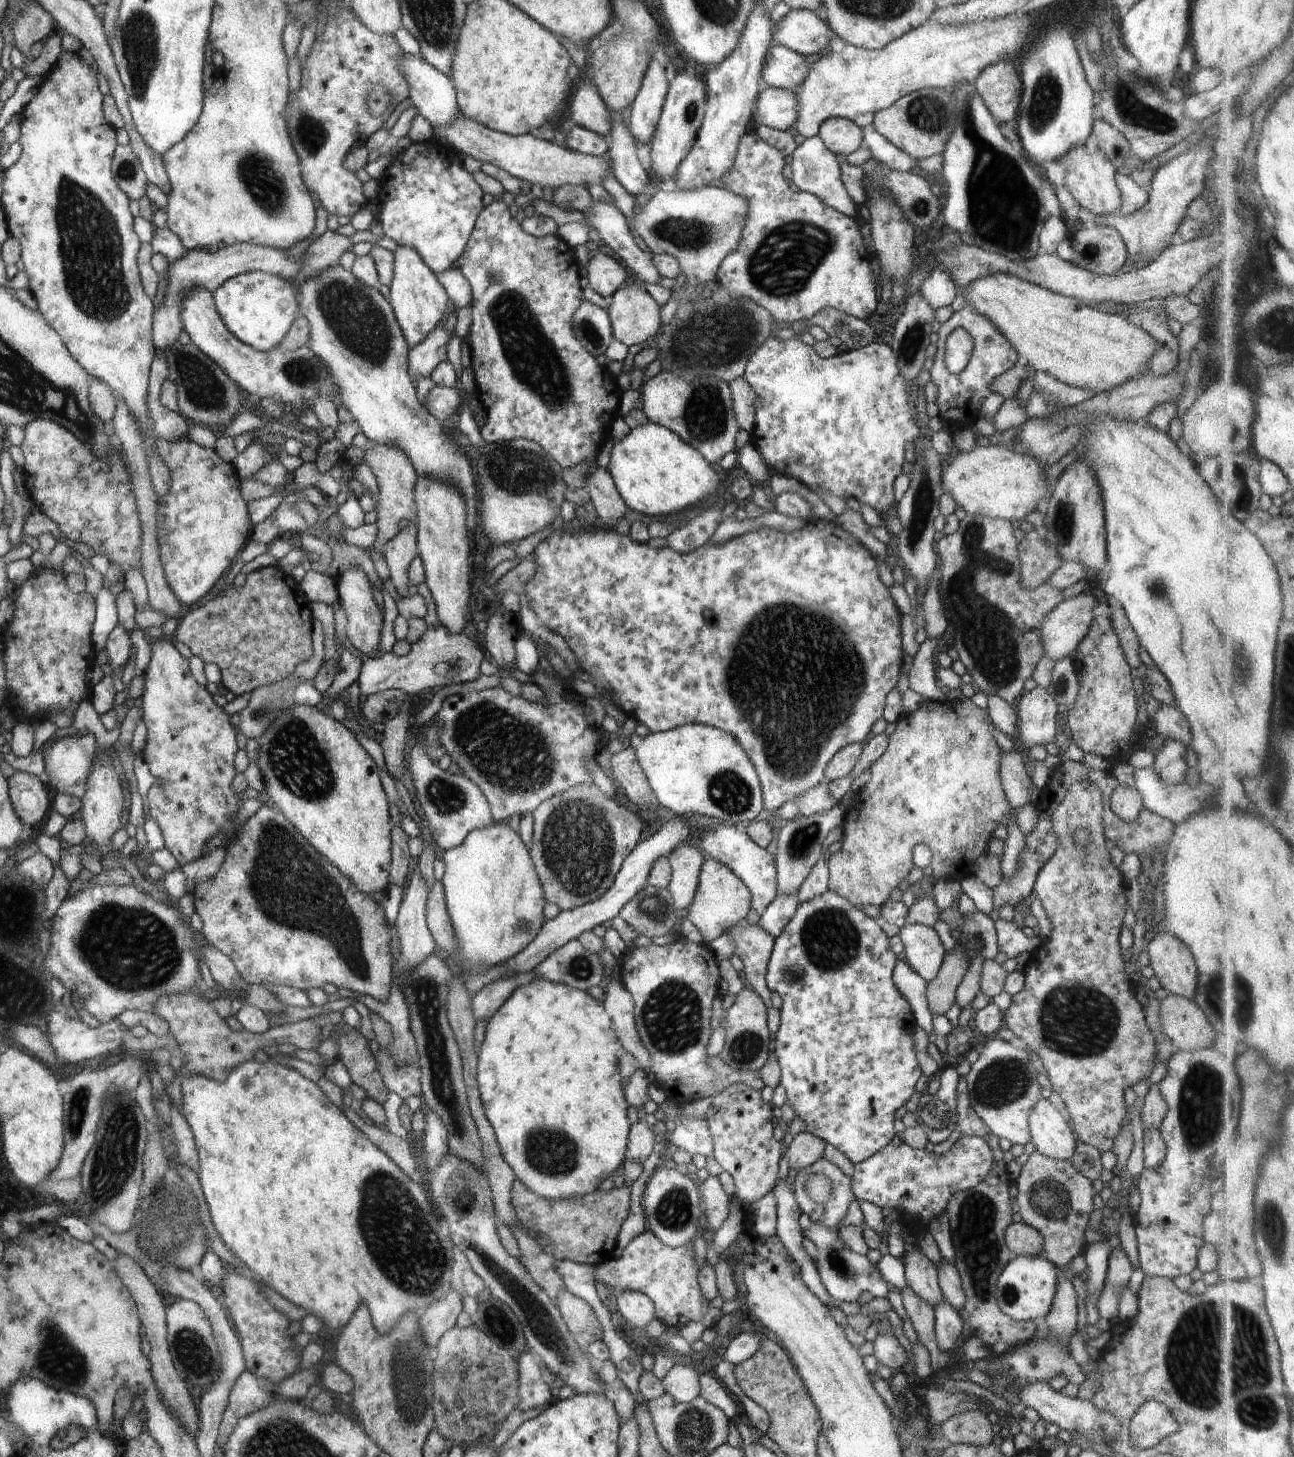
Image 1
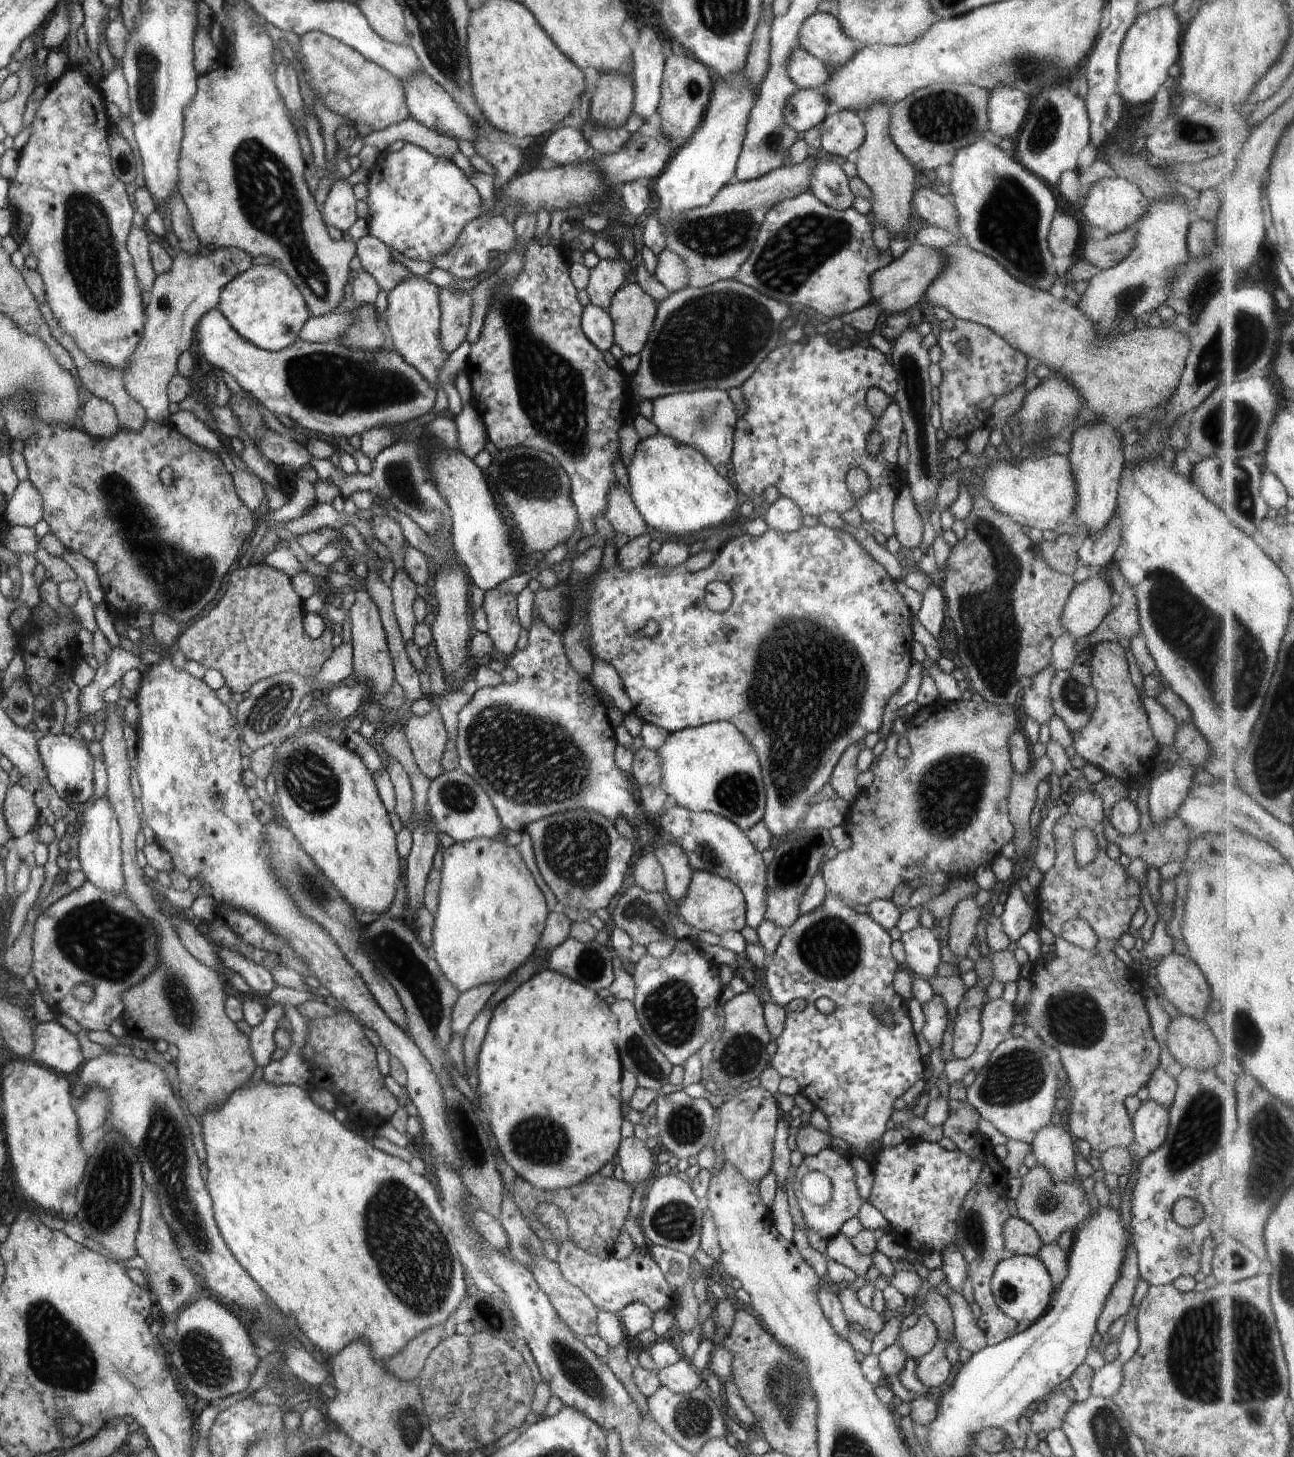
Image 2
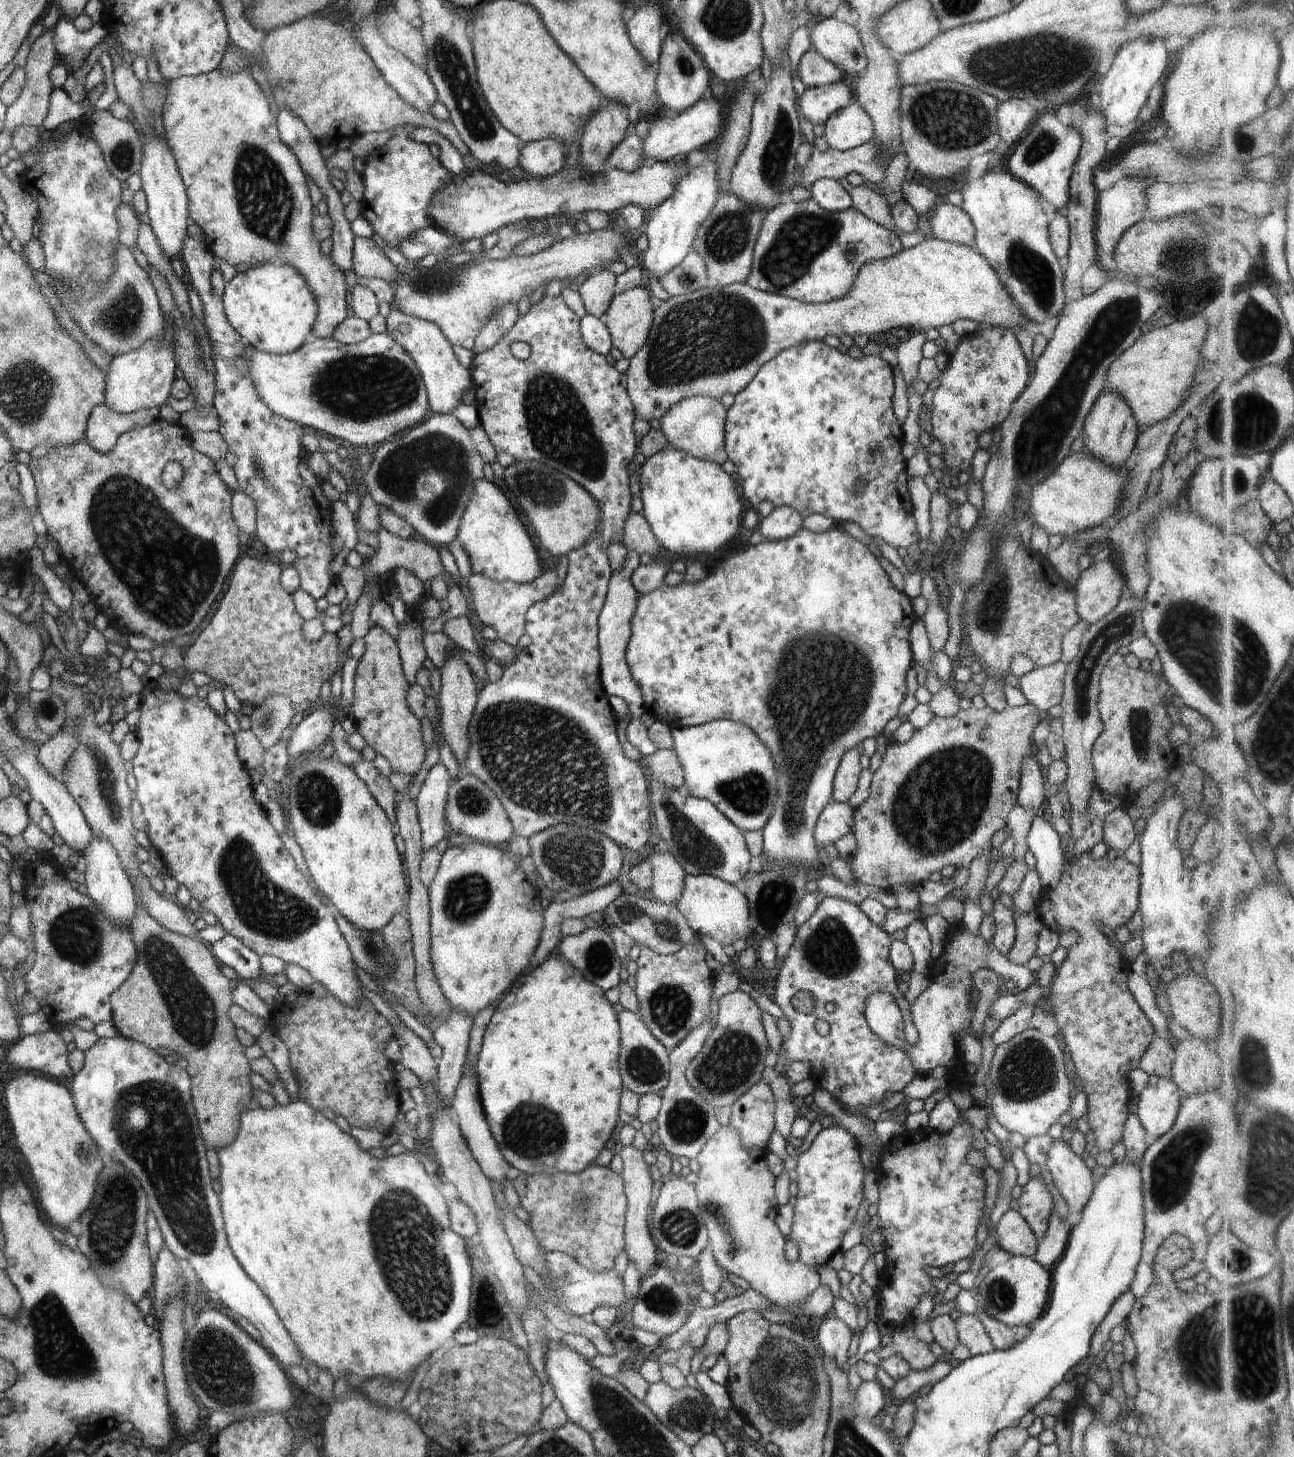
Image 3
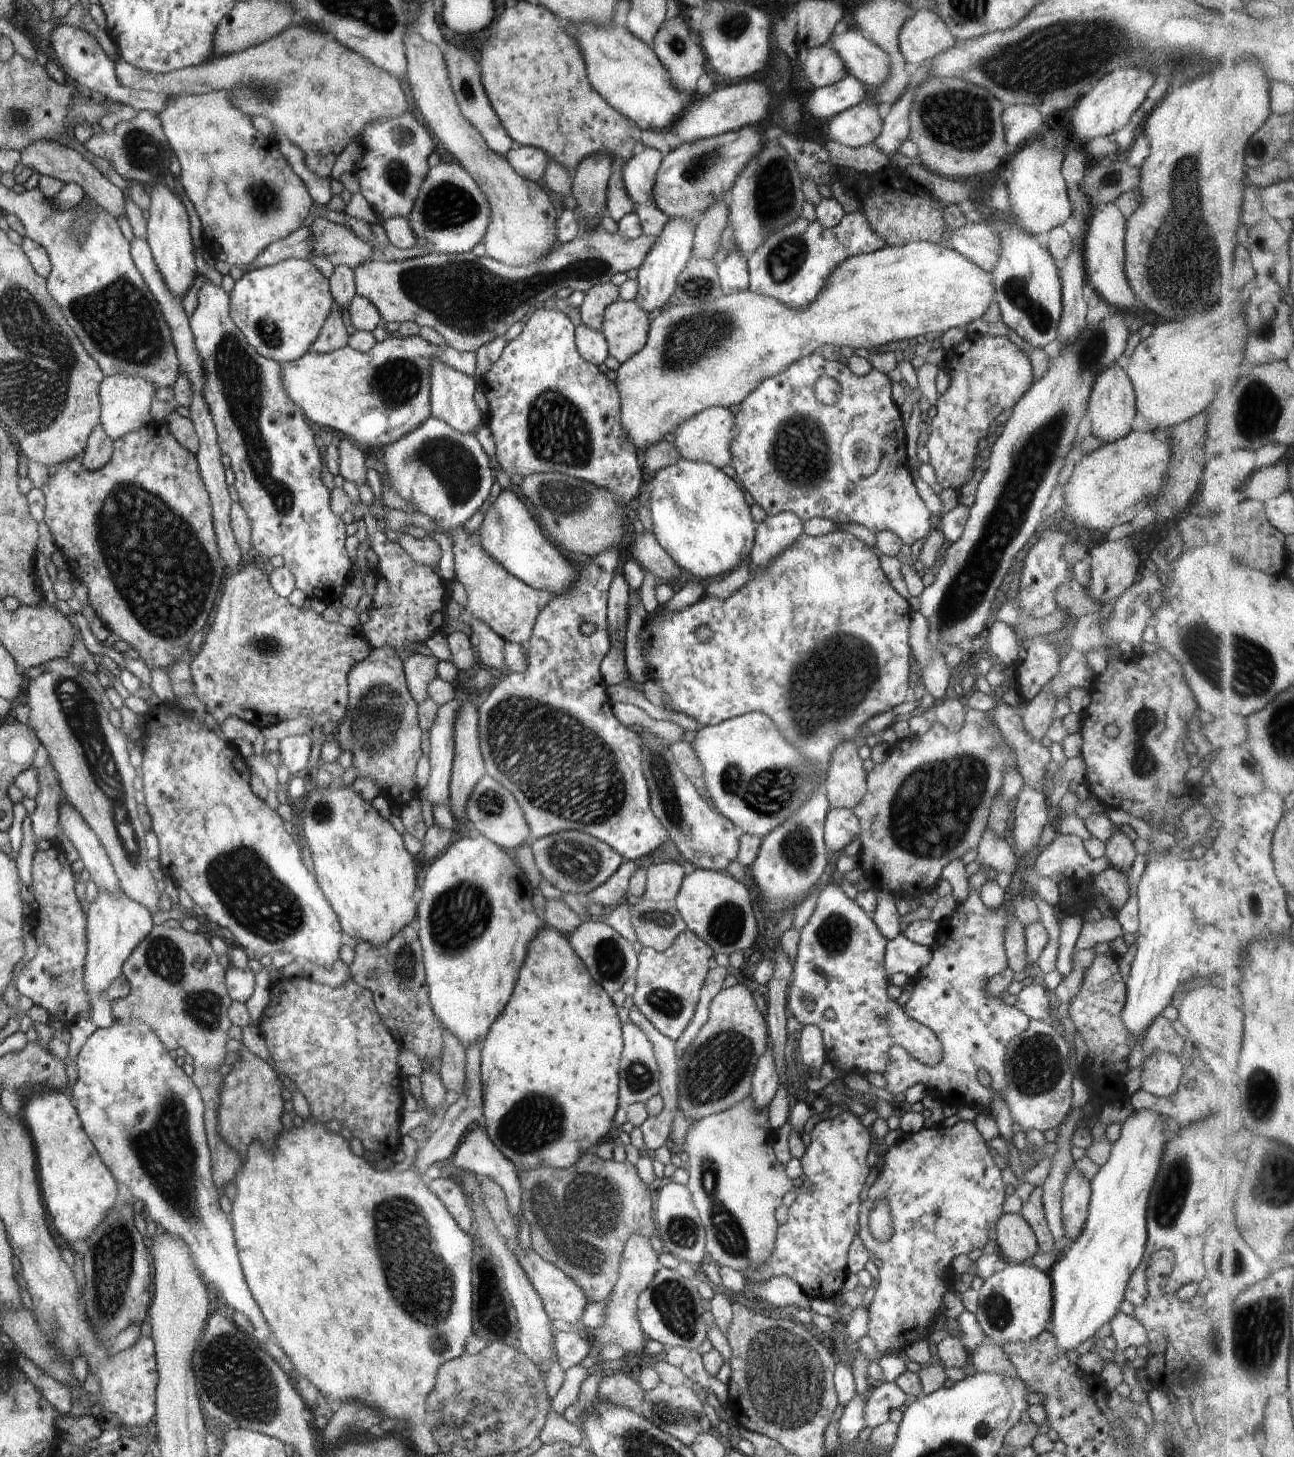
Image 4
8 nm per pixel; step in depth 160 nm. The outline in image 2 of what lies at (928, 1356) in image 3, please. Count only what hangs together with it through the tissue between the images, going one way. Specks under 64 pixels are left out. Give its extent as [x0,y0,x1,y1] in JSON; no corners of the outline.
[896,1315,938,1361]

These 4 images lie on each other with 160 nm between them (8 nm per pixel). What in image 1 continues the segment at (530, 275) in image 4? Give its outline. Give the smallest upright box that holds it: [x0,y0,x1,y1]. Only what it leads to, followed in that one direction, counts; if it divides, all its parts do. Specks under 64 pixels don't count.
[408,324,452,384]

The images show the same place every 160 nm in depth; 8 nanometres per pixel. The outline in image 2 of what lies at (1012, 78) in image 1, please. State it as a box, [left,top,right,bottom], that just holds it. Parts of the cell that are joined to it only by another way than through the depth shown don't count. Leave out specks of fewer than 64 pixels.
[988,84,1030,138]

